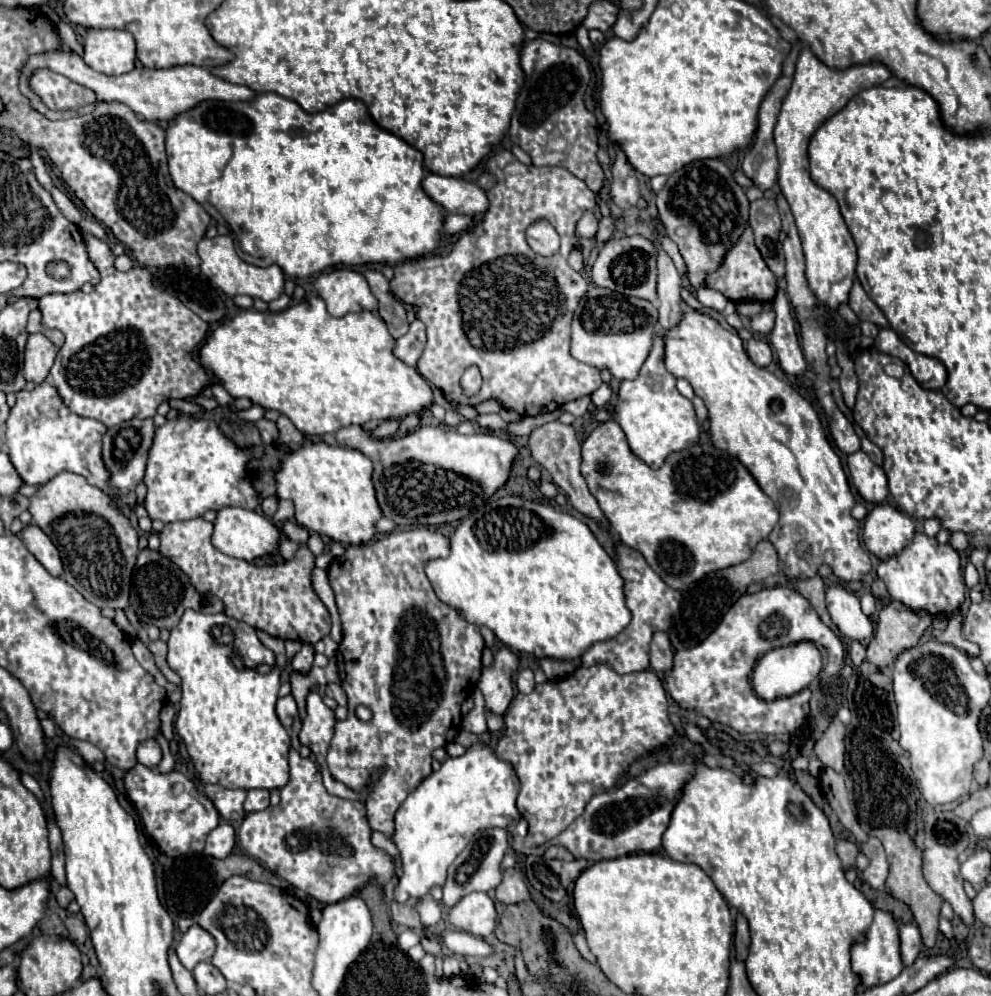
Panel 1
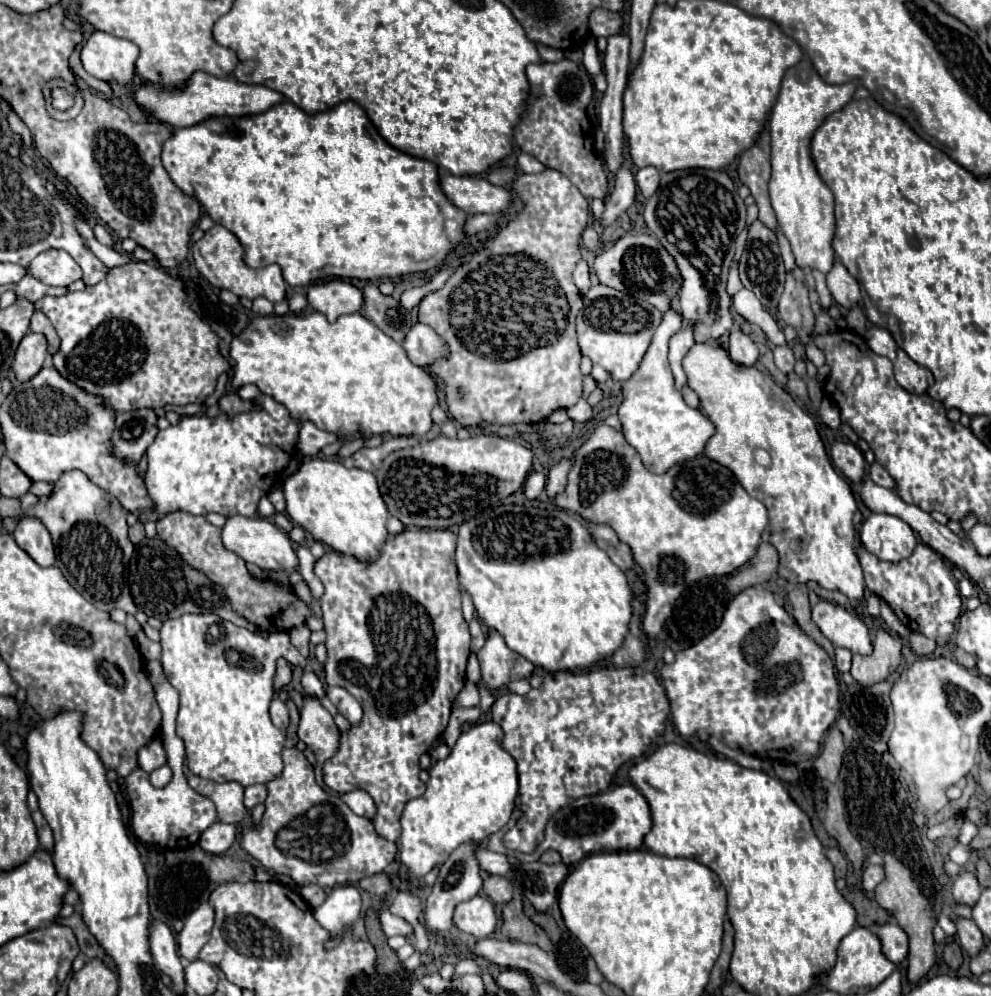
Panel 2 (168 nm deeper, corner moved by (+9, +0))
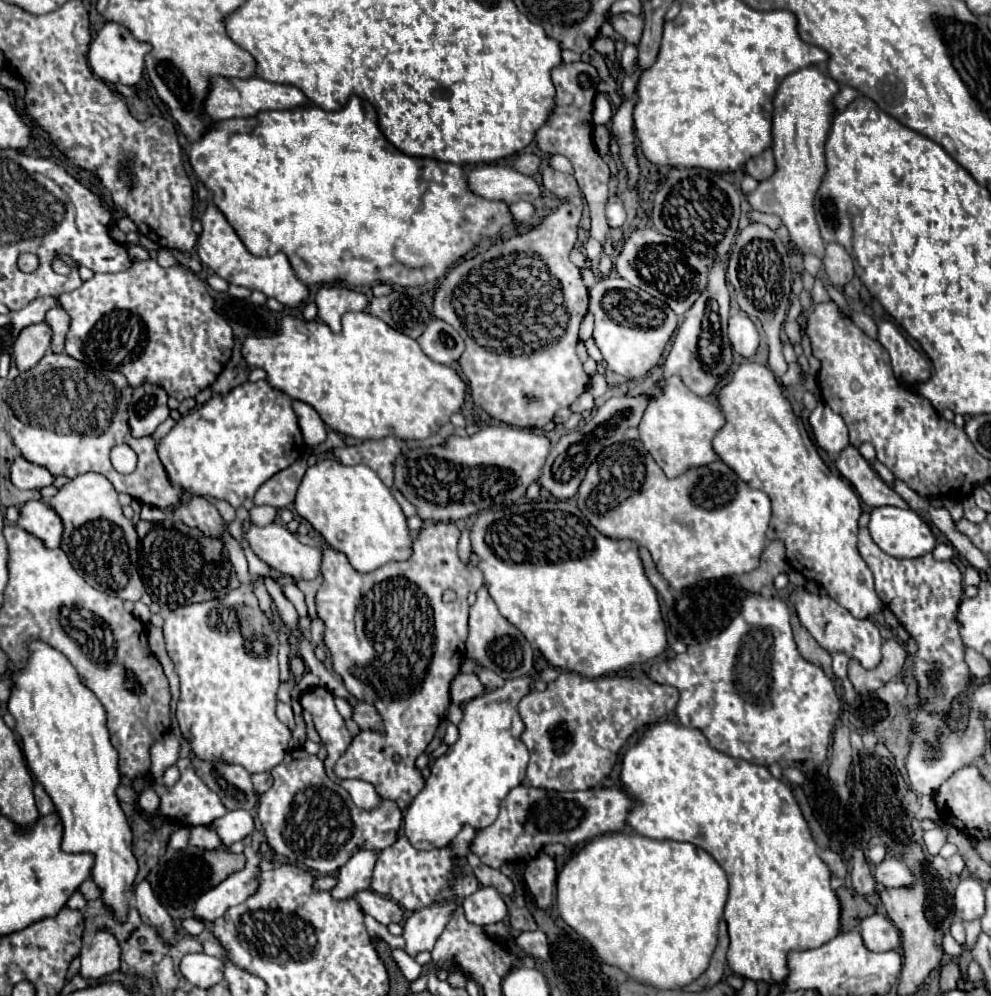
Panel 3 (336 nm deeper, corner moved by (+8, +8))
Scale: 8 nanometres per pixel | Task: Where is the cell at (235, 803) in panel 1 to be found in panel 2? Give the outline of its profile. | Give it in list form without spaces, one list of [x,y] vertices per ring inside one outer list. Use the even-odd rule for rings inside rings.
[[[188,774],[188,784],[192,786],[192,790],[196,790],[198,794],[202,794],[214,802],[220,822],[238,824],[248,816],[248,810],[242,804],[244,788],[238,782],[218,784],[218,782]]]

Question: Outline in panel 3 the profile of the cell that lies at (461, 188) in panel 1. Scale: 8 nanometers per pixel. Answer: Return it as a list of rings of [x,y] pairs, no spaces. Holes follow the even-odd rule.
[[[501,164],[475,166],[469,172],[469,188],[487,200],[503,200],[509,204],[519,200],[533,202],[541,196],[541,184],[533,176]]]

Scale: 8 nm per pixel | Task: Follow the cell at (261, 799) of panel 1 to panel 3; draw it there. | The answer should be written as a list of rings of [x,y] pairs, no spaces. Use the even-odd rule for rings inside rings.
[[[261,772],[261,774],[253,774],[251,776],[253,780],[253,788],[257,794],[263,794],[265,790],[269,790],[269,786],[273,784],[273,776],[269,772]]]

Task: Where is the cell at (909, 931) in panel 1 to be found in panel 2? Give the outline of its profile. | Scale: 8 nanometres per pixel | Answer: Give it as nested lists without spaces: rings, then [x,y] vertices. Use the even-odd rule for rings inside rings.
[[[896,922],[880,926],[878,938],[882,942],[882,952],[890,962],[900,964],[908,956],[908,936]]]

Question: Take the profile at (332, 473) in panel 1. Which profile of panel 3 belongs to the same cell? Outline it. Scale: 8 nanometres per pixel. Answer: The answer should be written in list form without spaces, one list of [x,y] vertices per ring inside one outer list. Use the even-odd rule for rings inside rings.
[[[335,458],[319,460],[305,472],[297,490],[295,510],[333,550],[343,552],[357,572],[373,572],[387,562],[407,560],[413,554],[403,510],[369,466],[343,466]]]

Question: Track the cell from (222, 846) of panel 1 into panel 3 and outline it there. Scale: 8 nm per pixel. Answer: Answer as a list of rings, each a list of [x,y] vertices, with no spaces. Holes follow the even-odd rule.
[[[231,810],[225,816],[217,818],[211,828],[221,836],[223,844],[229,846],[237,840],[243,840],[247,836],[253,834],[255,824],[253,824],[253,816],[247,810]]]

